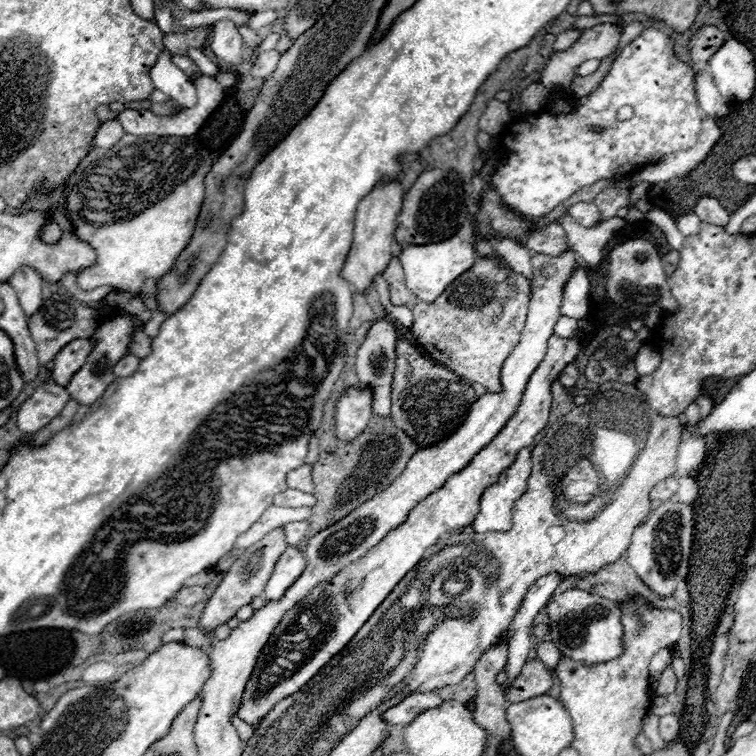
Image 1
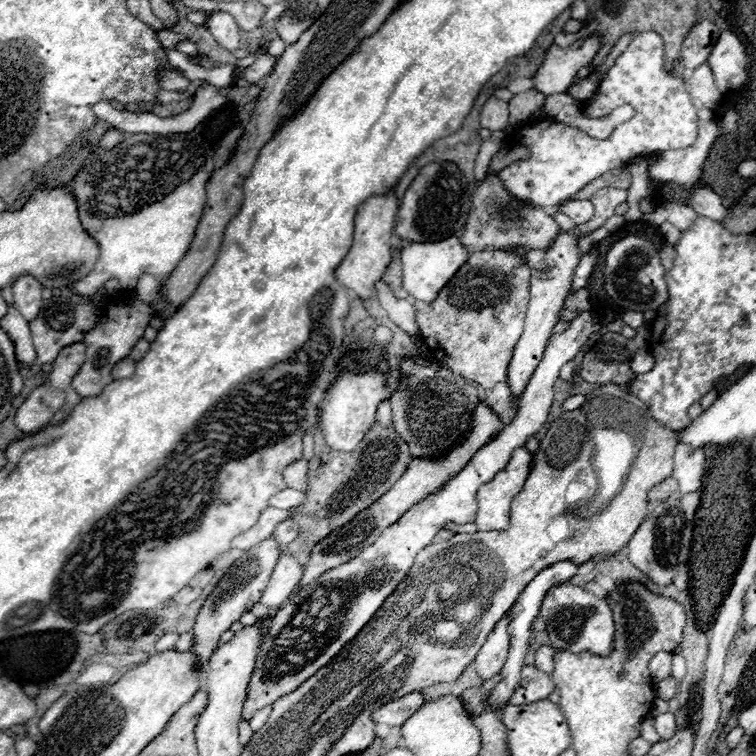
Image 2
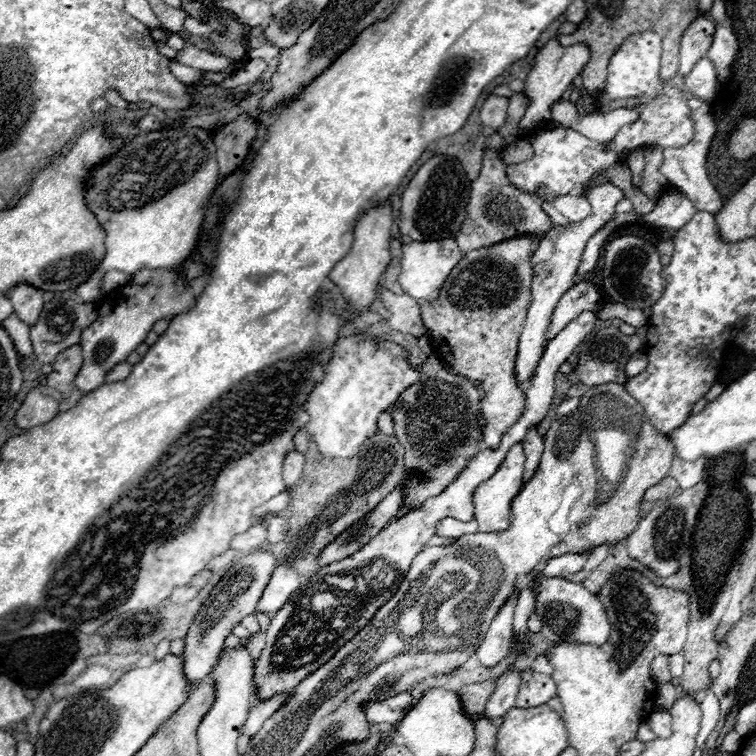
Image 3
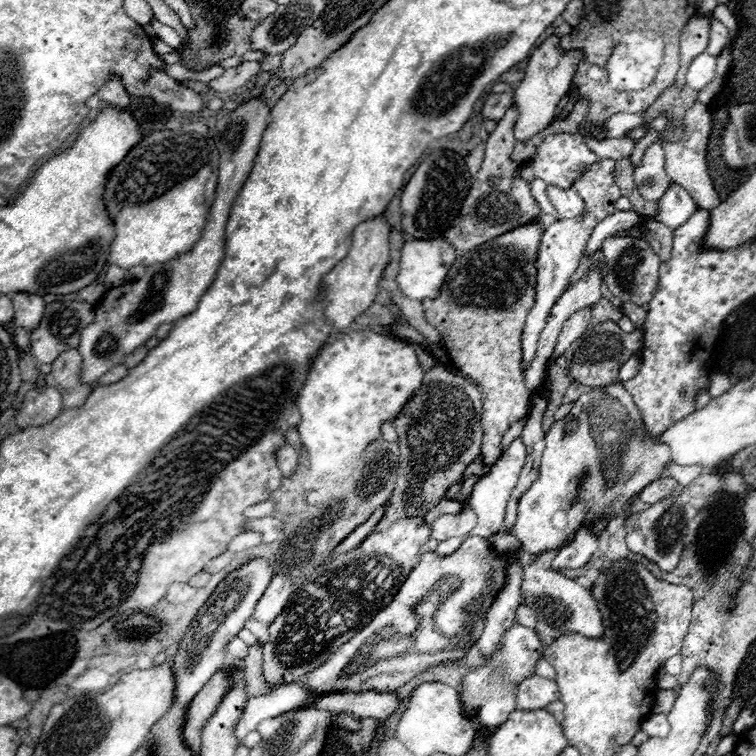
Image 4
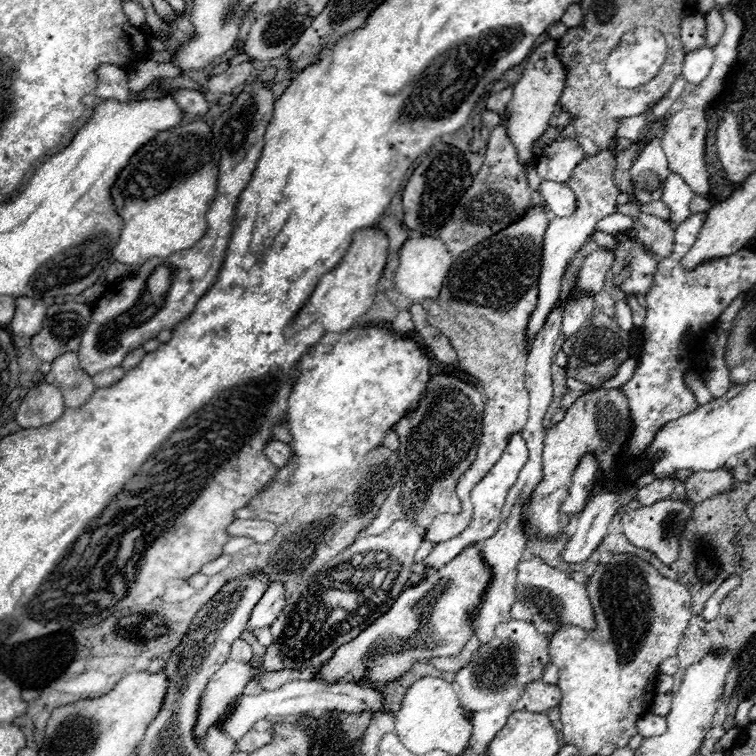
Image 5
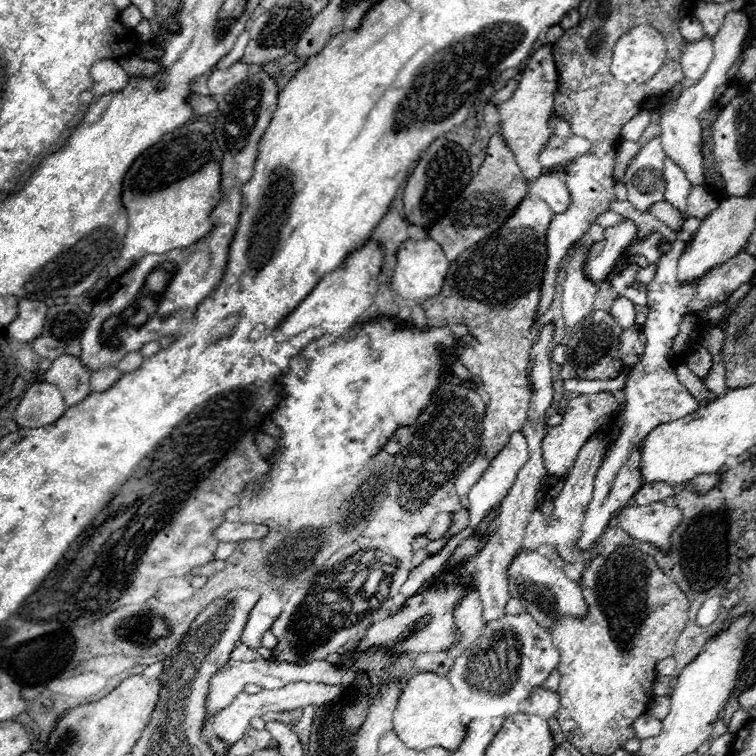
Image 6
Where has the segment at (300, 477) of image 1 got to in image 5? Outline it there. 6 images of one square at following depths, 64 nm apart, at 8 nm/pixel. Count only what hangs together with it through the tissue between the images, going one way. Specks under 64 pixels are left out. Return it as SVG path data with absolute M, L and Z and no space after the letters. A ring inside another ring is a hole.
M272 440L272 442L266 446L264 452L266 452L266 458L268 458L270 462L274 462L278 468L288 466L290 460L292 460L292 456L294 456L292 448L290 448L288 444L284 444L284 442L278 442L278 440Z

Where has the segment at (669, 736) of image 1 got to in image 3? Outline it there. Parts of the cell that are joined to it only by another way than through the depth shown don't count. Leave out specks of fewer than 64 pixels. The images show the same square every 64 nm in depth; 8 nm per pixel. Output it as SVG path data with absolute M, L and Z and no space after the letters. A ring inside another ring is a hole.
M652 712L648 716L648 722L658 738L666 738L672 734L672 716L668 712Z

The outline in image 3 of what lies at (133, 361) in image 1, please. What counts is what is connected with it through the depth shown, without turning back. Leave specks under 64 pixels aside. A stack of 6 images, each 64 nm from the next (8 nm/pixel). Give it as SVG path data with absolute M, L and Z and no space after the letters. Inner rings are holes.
M128 362L116 364L116 366L108 372L106 382L118 382L118 380L124 380L124 378L130 376L130 372L132 372L132 364L128 364Z

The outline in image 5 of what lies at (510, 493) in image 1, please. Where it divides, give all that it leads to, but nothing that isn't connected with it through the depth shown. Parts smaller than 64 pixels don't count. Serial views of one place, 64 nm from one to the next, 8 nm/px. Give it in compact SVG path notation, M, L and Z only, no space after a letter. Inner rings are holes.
M514 434L512 440L510 440L508 446L506 446L506 452L500 456L498 464L494 464L494 468L474 486L474 490L472 490L472 494L470 494L470 496L472 496L472 504L474 504L474 518L472 518L470 528L466 528L462 534L458 534L458 536L454 536L450 538L450 540L436 544L434 550L430 552L430 556L428 556L426 560L414 564L412 574L410 574L406 586L410 586L410 584L414 584L414 582L420 580L420 574L424 572L424 566L426 566L426 564L442 566L442 564L446 564L448 560L452 560L454 556L458 556L458 552L460 552L462 548L466 548L468 544L478 542L478 540L486 540L486 538L490 538L490 536L498 530L498 524L500 524L500 520L502 520L502 508L504 508L504 502L506 502L506 494L508 494L508 490L516 484L518 472L522 470L522 466L526 464L526 460L528 460L528 448L526 448L522 436L520 436L520 434Z

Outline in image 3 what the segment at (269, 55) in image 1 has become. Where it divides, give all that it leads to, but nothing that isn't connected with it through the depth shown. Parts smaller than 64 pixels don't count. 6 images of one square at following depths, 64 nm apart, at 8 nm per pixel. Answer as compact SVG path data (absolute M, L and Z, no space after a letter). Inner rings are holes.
M260 58L250 60L246 66L242 66L240 70L236 70L230 78L226 78L220 86L222 88L238 88L242 84L252 84L252 82L260 80L260 76L266 72L266 68L268 68L266 60L260 60Z

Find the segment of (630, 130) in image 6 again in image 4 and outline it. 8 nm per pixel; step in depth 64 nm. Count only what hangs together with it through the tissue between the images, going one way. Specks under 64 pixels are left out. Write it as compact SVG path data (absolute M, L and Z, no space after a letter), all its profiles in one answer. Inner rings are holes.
M618 112L616 116L612 116L610 120L606 120L604 128L606 128L606 136L608 138L620 138L624 136L628 130L642 126L642 114L626 114L626 112Z

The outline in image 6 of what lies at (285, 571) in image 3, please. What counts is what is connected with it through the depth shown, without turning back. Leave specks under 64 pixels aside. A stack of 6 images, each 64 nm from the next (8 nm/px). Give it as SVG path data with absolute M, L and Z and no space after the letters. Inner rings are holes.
M276 590L264 594L256 606L252 608L250 616L248 616L248 622L244 626L244 632L240 636L242 642L246 642L250 648L258 648L260 646L260 640L262 640L262 634L274 624L274 620L280 616L282 612L282 598Z

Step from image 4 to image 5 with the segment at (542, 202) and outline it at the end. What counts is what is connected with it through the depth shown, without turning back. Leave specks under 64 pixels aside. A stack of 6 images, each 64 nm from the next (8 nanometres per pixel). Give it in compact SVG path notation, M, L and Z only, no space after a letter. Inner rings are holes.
M548 38L544 44L540 44L530 58L526 60L526 68L522 78L514 84L514 96L506 108L506 116L508 116L508 136L512 140L512 144L516 146L518 152L518 160L520 164L526 168L528 174L528 182L534 194L538 194L538 186L542 184L542 178L536 174L534 162L536 156L532 154L532 144L534 140L544 134L548 130L548 122L560 102L560 96L566 88L566 68L564 64L558 60L556 56L556 40Z

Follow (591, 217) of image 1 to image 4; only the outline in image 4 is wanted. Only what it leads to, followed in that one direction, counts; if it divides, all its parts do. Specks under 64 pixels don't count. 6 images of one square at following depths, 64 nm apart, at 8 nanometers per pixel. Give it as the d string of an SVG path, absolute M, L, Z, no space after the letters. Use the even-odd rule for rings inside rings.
M548 186L548 200L562 218L574 220L584 214L584 200L572 188L560 190L554 186Z

